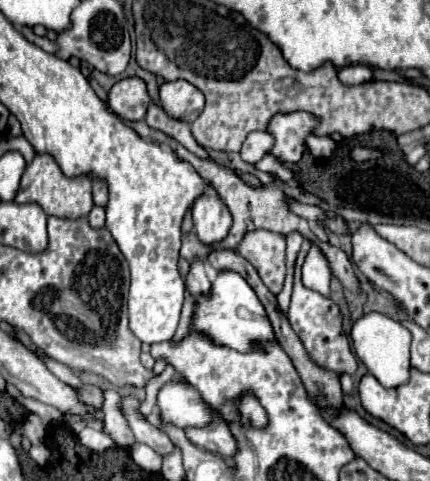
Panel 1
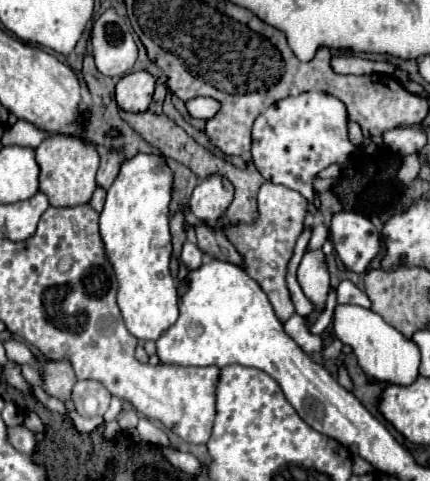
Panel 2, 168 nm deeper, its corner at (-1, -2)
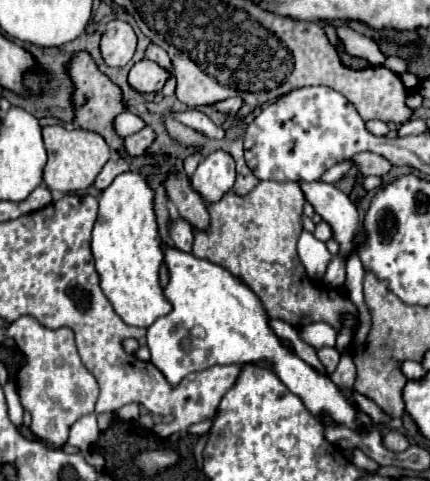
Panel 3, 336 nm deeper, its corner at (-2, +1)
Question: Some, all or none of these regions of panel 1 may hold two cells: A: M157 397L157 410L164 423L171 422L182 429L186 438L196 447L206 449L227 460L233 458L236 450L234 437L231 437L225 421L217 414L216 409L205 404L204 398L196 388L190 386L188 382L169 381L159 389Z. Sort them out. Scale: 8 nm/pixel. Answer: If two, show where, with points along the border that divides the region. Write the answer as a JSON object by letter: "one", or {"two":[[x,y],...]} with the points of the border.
{"A":{"two":[[217,414],[214,414],[202,426],[191,425],[183,430]]}}

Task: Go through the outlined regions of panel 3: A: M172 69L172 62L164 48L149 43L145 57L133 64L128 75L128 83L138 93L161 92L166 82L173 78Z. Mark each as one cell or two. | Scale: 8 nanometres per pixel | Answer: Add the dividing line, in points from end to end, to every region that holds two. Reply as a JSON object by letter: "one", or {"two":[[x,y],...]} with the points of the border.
{"A":{"two":[[144,57],[152,59],[171,70]]}}

